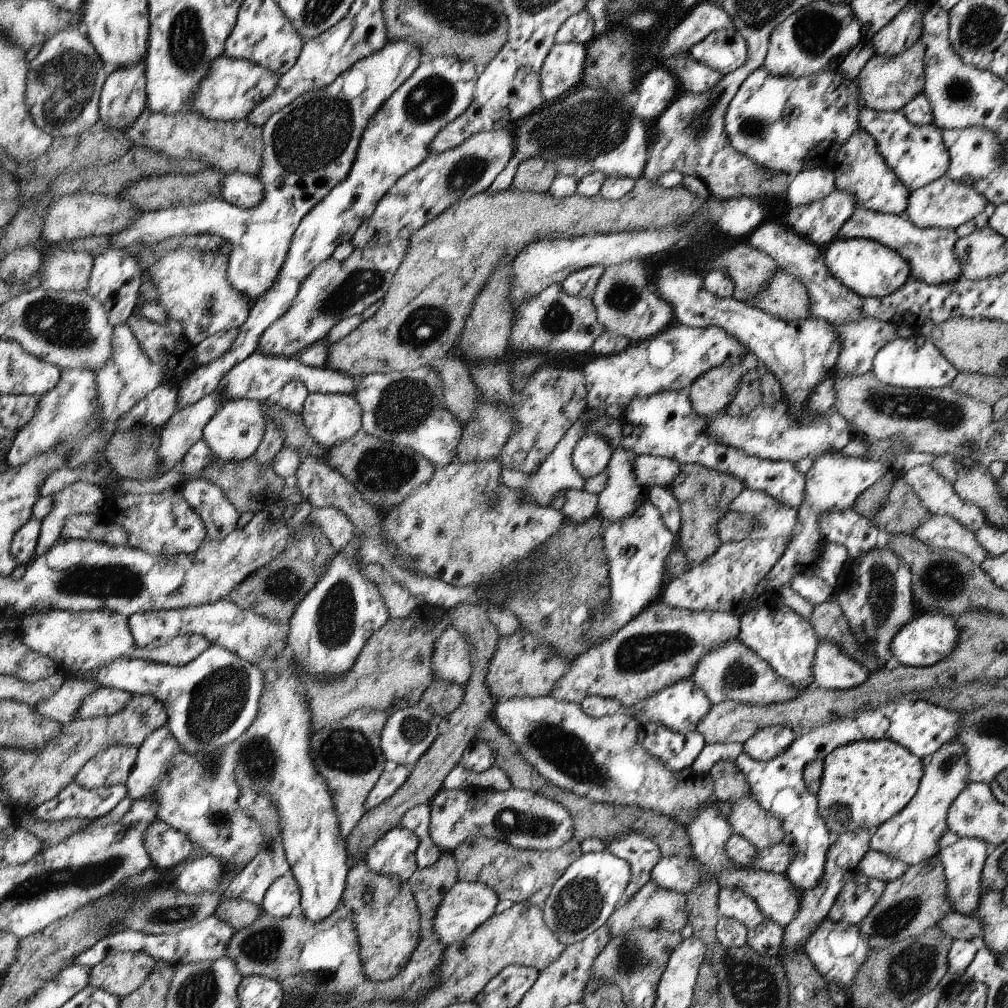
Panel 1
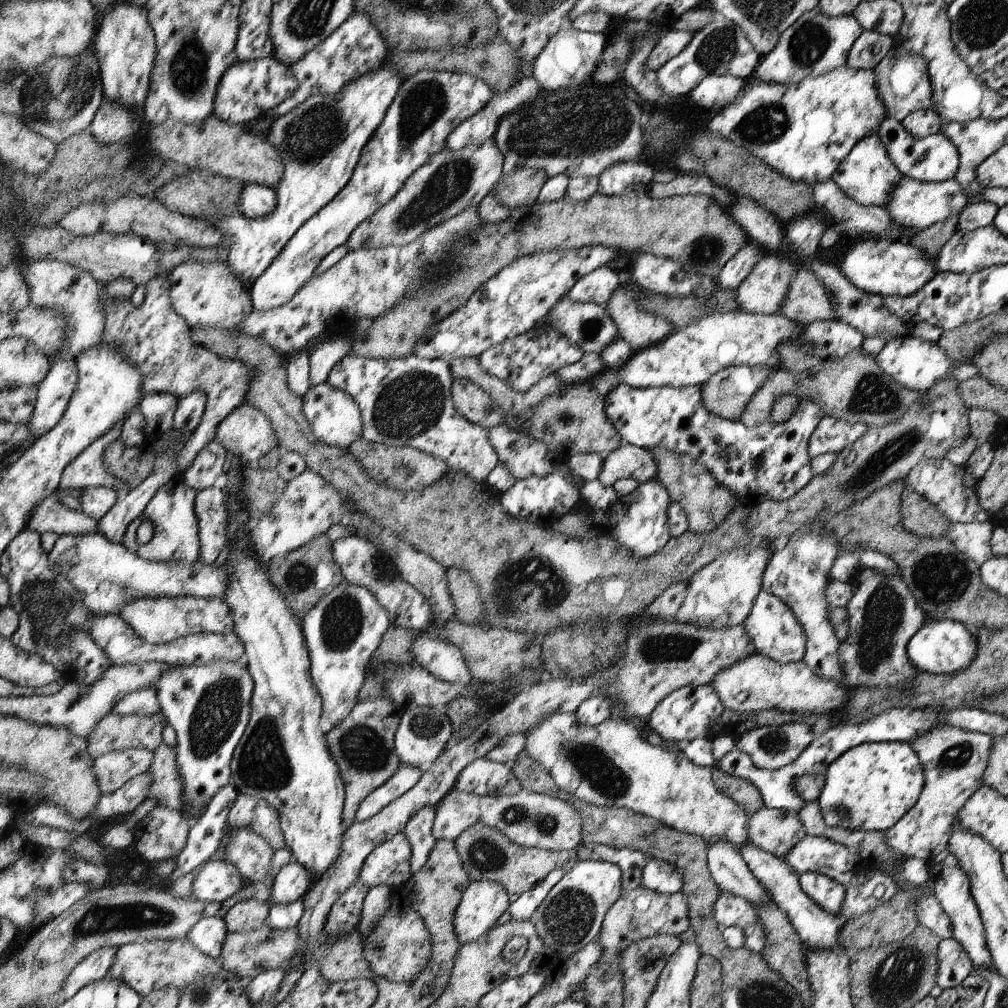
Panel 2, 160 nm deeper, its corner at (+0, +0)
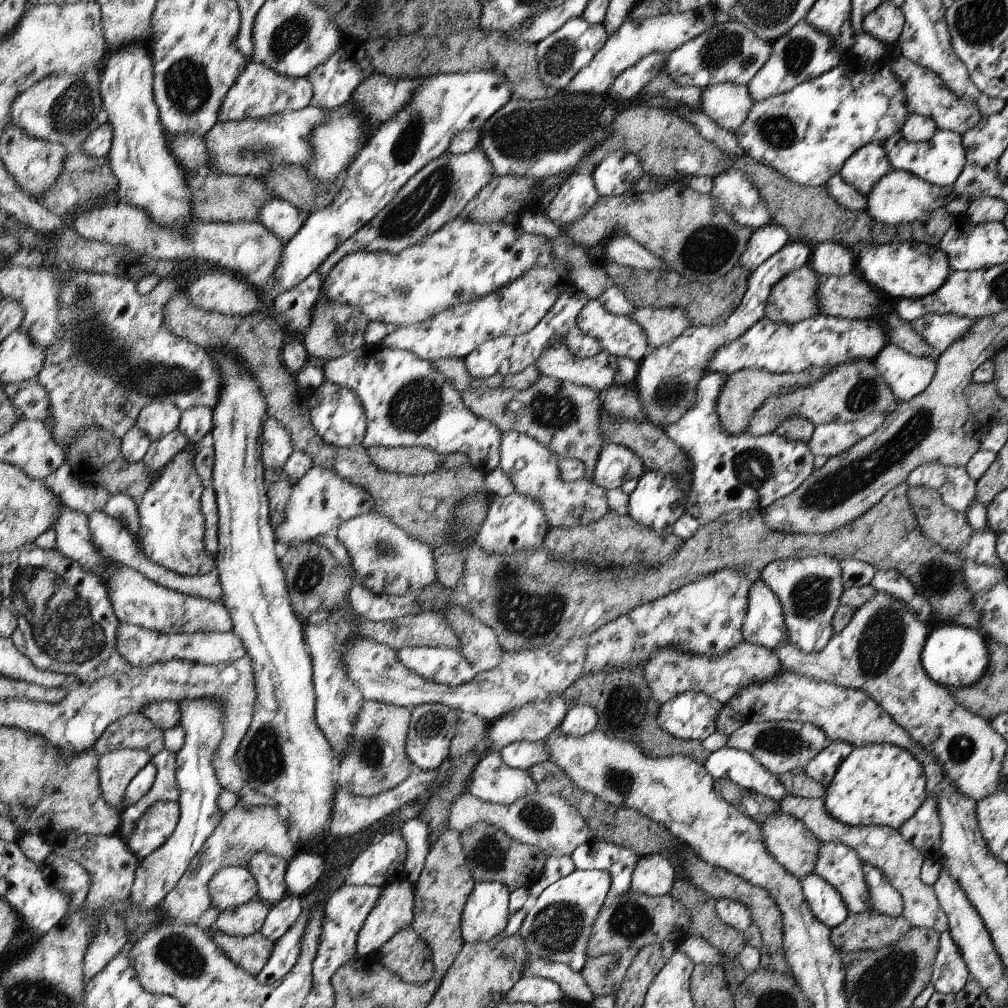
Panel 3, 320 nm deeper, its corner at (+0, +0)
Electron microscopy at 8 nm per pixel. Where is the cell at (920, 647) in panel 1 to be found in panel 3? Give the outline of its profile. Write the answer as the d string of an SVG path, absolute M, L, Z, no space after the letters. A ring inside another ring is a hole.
M942 622L930 629L930 637L924 642L922 653L923 670L931 679L941 686L973 686L987 673L991 663L988 639L976 628L966 627L958 623Z

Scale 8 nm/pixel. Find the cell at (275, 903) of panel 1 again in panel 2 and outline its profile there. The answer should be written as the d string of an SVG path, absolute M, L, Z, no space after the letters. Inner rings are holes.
M299 862L288 863L273 878L270 904L290 904L302 900L316 880L316 874Z

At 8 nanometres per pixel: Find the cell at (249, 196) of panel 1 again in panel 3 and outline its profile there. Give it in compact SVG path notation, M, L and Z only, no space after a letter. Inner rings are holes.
M274 196L272 200L268 200L260 208L258 221L267 227L283 244L286 244L298 232L300 226L306 224L307 218L308 216L297 210L294 204Z

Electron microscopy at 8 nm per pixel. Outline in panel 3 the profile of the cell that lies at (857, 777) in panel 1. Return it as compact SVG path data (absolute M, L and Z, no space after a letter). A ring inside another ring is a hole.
M884 742L854 747L840 764L823 797L832 818L848 826L886 826L900 829L927 801L924 766L903 747Z

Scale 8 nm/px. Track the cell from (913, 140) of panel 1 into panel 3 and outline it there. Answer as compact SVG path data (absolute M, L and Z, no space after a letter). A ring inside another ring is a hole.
M938 129L936 134L926 142L908 142L906 138L903 138L901 132L896 132L883 145L886 147L887 155L890 156L892 167L895 170L918 175L919 178L937 186L955 185L967 165L963 138L956 132Z

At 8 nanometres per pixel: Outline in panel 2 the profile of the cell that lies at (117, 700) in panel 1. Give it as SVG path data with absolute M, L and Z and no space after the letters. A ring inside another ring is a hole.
M154 687L140 689L123 696L111 710L121 715L153 715L161 712L158 693Z

